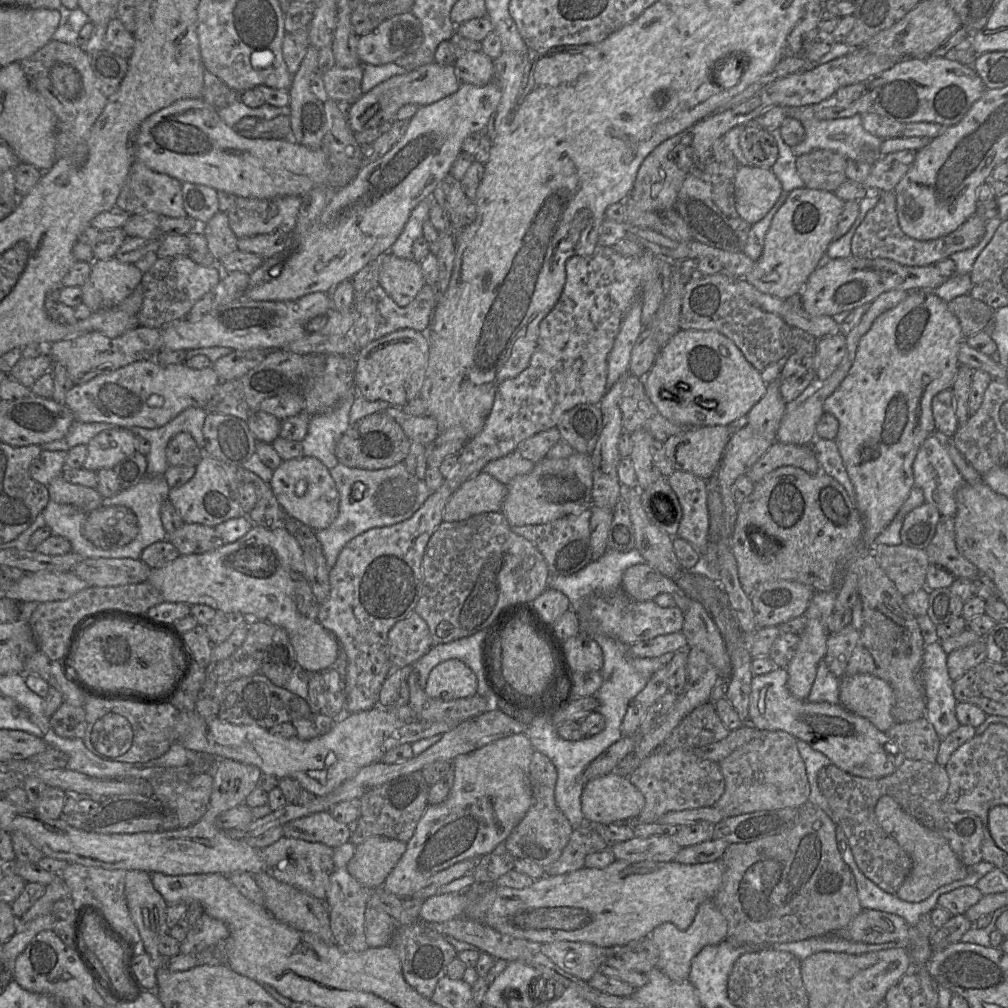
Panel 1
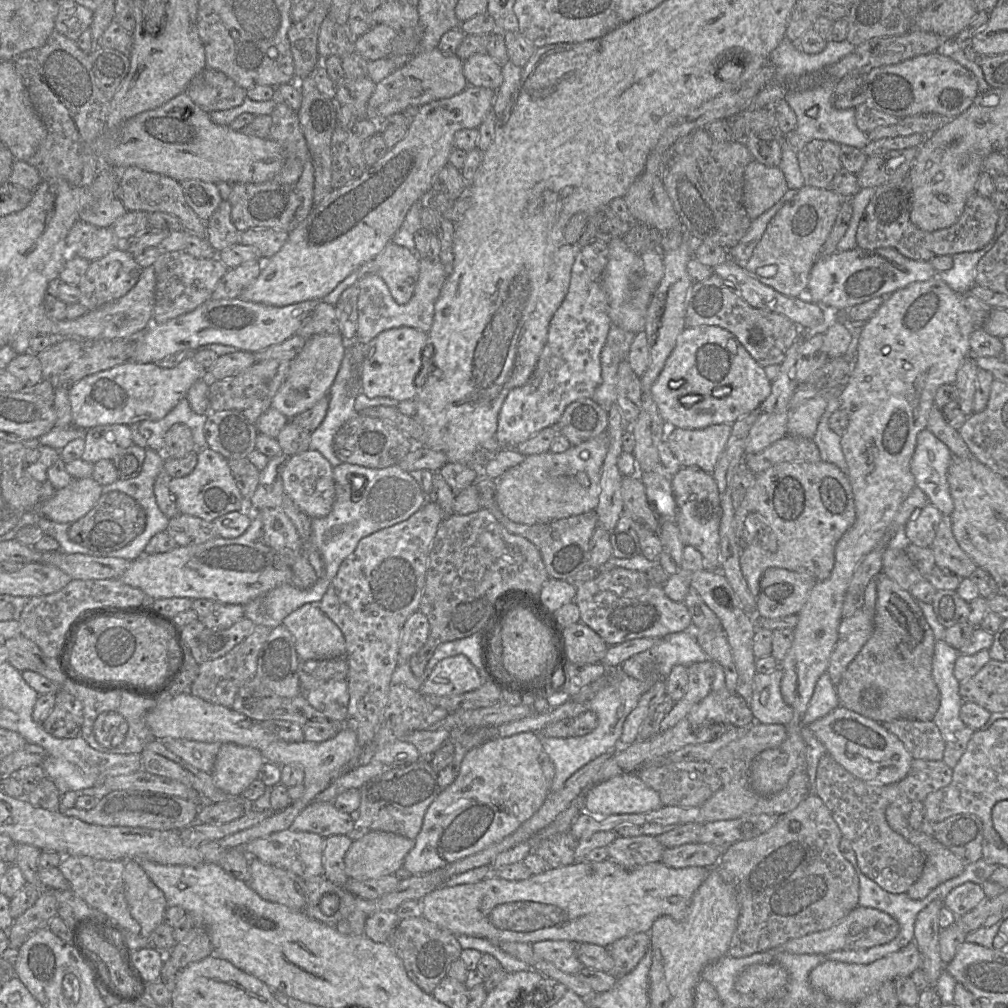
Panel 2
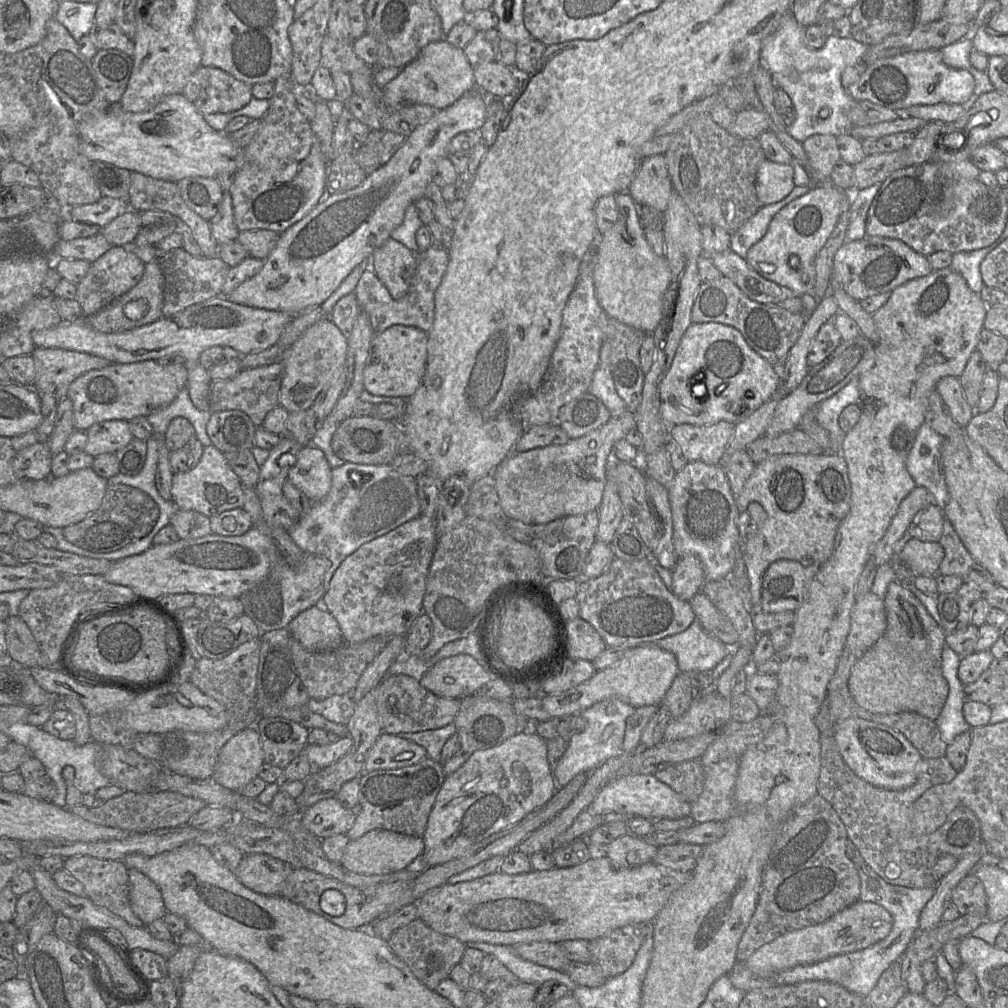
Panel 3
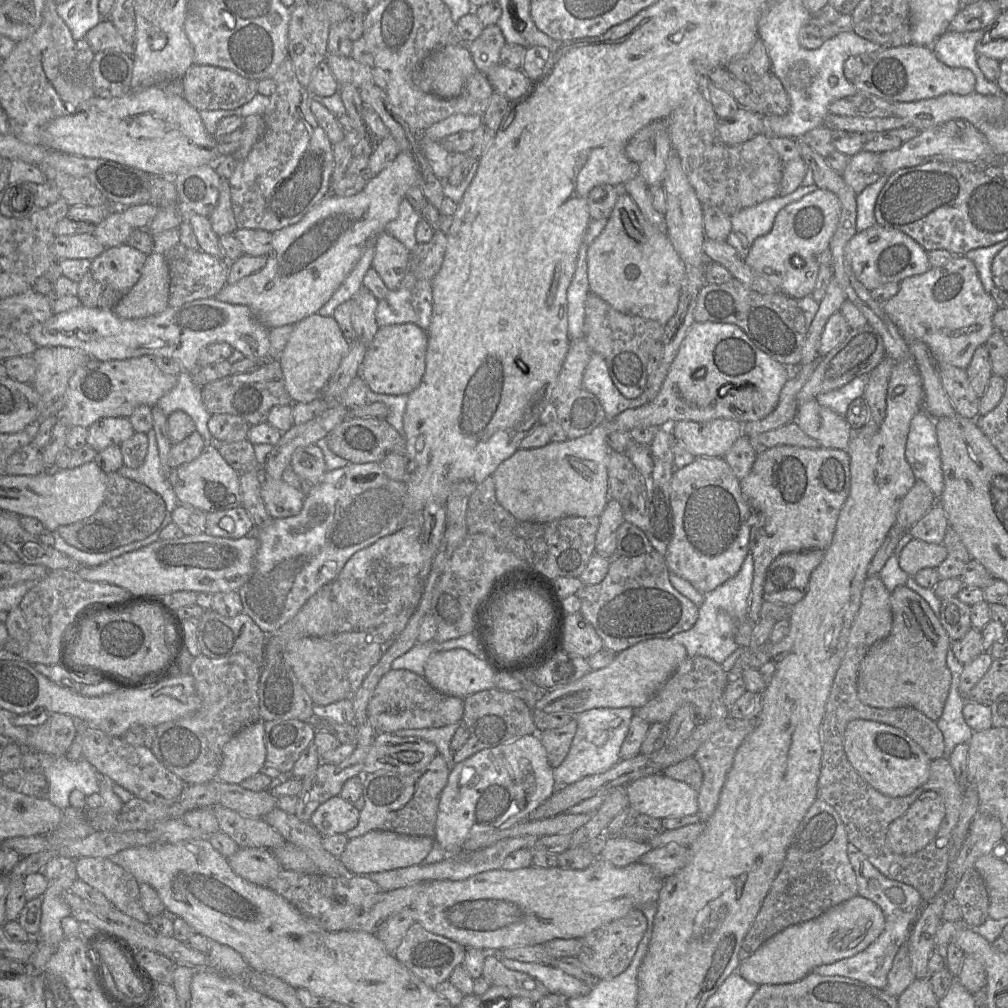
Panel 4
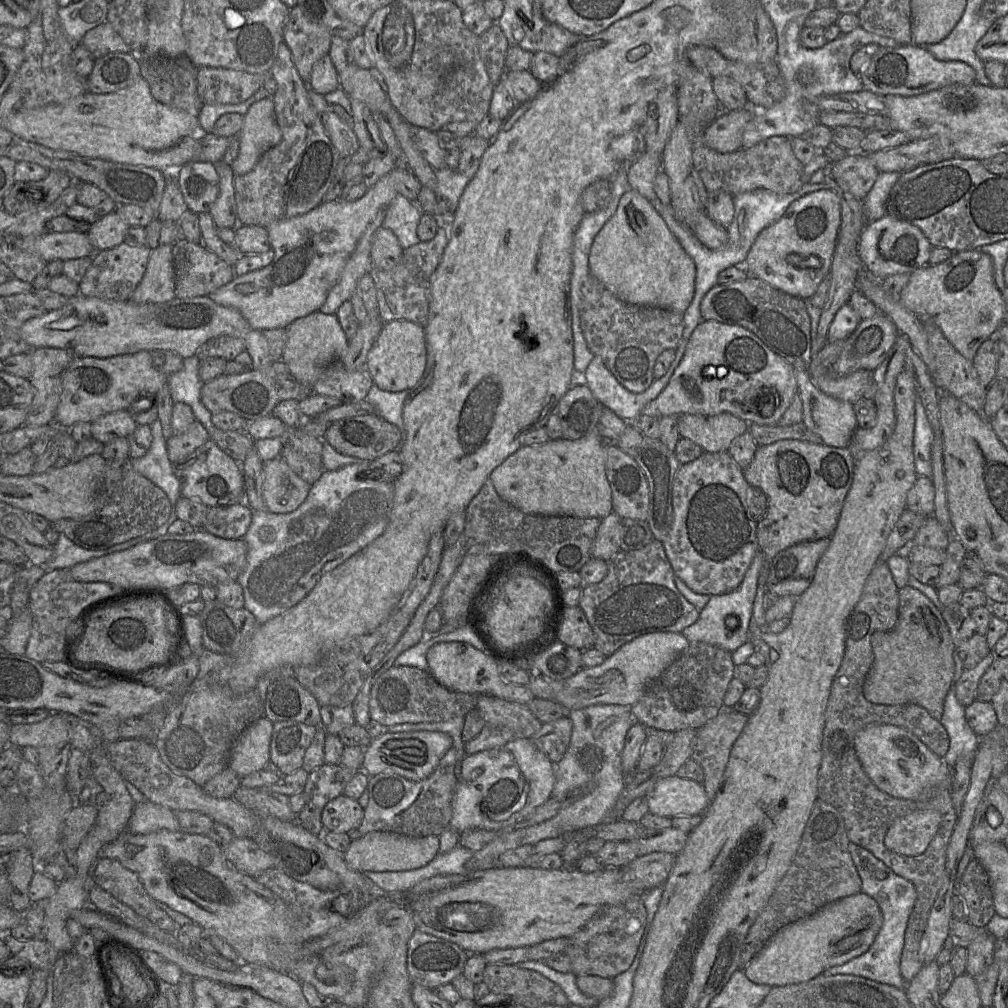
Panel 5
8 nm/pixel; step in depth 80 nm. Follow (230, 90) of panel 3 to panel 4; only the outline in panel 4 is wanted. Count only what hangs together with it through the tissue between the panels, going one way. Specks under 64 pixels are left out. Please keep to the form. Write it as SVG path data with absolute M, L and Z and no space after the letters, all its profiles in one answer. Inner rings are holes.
M193 65L182 77L183 97L199 112L203 110L233 110L250 102L258 93L257 80L211 65Z

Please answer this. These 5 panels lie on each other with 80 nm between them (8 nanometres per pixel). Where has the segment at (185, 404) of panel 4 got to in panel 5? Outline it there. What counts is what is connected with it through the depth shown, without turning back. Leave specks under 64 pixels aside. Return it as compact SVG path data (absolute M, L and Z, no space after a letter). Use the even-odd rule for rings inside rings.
M195 354L183 359L183 367L168 376L169 391L173 403L189 405L195 419L208 431L213 432L212 413L201 402L201 389L204 382L199 376L200 357Z

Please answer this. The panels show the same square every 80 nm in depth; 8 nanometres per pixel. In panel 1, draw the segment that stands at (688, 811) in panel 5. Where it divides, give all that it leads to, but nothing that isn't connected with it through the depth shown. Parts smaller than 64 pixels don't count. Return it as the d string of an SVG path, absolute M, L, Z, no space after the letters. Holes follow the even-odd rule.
M611 772L586 782L580 800L585 821L594 824L614 824L635 819L645 804L643 794L630 782L629 777L617 772Z

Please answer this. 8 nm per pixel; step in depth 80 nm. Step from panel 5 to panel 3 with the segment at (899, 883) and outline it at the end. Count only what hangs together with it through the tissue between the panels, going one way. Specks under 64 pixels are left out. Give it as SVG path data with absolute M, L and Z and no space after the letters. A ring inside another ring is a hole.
M847 839L845 846L846 855L854 863L860 877L860 901L878 904L891 914L893 925L890 933L884 939L865 949L832 956L815 963L798 965L780 971L770 978L774 984L790 985L804 981L828 981L837 983L847 990L865 997L874 989L883 972L893 962L900 959L910 942L915 938L919 926L920 914L934 896L936 888L914 889L889 884L872 870L860 855L859 850L849 839ZM869 879L877 881L877 888L869 888Z

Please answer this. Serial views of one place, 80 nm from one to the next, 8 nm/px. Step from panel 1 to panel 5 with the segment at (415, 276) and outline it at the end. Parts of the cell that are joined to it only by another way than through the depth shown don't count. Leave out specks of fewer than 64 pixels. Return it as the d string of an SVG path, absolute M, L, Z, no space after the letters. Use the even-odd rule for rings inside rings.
M385 227L376 230L370 252L373 267L381 270L392 269L400 261L403 251L393 231Z

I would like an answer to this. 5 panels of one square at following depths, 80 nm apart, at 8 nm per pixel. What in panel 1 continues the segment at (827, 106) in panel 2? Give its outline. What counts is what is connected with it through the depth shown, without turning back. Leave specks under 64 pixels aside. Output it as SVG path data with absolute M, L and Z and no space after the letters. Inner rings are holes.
M818 104L799 108L787 108L788 114L797 118L805 130L803 141L794 147L791 147L793 154L796 157L816 149L831 150L841 154L846 159L867 162L870 165L873 165L882 157L880 147L883 139L864 129L861 119L862 115L857 114L847 118L819 120L814 116L814 108L810 107L817 105Z

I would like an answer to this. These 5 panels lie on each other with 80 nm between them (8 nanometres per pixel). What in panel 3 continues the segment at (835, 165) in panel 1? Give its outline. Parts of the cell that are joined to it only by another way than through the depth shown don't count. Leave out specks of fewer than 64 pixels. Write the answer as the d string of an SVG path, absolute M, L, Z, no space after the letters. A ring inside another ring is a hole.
M815 134L802 144L812 183L829 182L834 166L841 159L837 137L831 134Z

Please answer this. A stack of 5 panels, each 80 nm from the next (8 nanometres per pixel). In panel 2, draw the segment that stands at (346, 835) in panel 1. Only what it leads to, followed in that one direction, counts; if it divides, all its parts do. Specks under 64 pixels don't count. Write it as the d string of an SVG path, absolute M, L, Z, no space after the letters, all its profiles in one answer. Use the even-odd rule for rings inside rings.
M313 801L294 819L290 829L314 833L326 839L333 835L347 835L353 829L353 825L351 815L338 810L333 802Z

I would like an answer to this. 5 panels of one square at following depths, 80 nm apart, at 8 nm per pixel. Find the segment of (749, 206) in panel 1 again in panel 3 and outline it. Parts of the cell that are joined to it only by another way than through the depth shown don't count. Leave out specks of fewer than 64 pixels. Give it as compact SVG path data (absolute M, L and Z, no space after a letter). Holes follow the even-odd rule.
M763 161L757 171L755 190L762 206L777 203L795 188L794 169L791 164Z

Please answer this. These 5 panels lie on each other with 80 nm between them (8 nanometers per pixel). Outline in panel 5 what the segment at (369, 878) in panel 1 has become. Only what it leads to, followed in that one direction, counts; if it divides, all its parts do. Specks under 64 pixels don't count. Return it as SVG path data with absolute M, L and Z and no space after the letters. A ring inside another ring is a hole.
M372 831L352 840L344 859L351 869L362 873L412 870L425 866L437 856L439 842L436 835L412 837L390 831Z

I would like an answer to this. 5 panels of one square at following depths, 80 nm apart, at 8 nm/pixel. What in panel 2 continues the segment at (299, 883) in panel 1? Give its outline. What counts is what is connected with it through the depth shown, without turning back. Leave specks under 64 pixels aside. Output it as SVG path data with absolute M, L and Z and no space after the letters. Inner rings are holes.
M288 828L272 833L269 836L252 840L242 847L242 850L250 857L255 857L277 868L288 870L306 880L324 874L322 855L324 845L325 839L317 834Z

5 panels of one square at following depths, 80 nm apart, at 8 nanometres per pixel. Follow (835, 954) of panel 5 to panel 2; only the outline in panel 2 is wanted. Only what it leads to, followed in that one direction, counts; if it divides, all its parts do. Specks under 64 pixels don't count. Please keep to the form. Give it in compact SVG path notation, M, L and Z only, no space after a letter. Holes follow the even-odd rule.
M857 906L831 928L789 940L778 949L793 954L827 954L838 950L862 949L882 945L892 941L898 933L899 924L888 913L874 908Z

